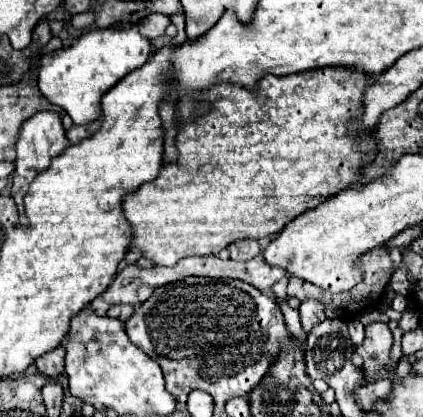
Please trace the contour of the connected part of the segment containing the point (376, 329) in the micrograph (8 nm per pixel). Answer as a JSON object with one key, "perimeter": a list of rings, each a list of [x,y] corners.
{"perimeter":[[[371,323],[365,327],[365,341],[357,347],[357,353],[363,357],[363,373],[369,381],[389,377],[391,371],[385,369],[389,363],[389,353],[393,347],[393,335],[387,323]]]}

